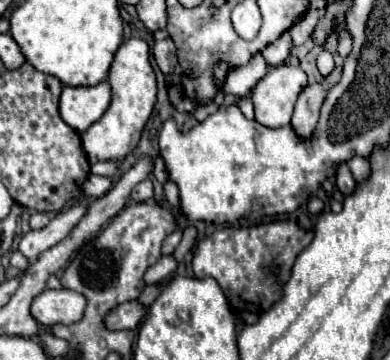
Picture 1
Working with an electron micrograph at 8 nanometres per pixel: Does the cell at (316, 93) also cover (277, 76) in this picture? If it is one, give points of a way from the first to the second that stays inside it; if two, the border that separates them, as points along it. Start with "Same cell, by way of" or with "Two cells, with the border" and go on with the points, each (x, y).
Two cells, with the border (291, 124), (291, 118), (294, 112), (296, 101), (298, 100), (300, 93), (306, 88), (306, 85), (309, 84)

